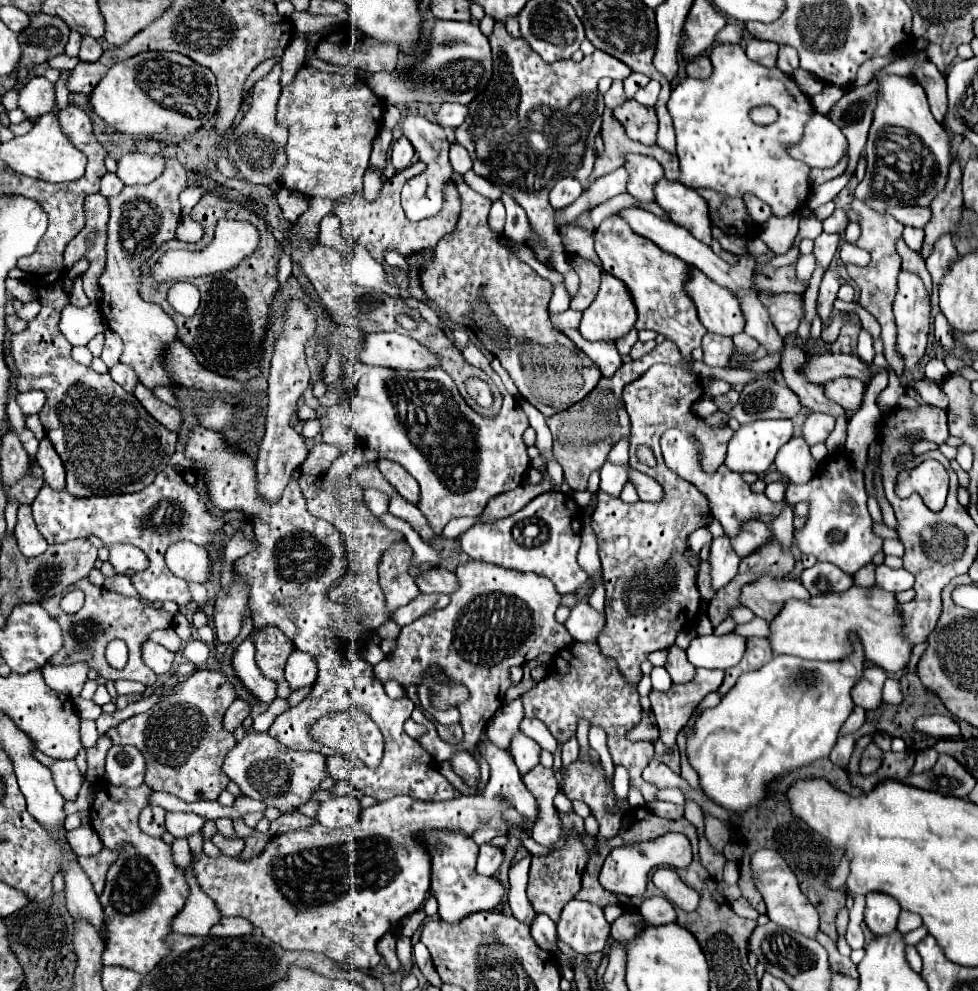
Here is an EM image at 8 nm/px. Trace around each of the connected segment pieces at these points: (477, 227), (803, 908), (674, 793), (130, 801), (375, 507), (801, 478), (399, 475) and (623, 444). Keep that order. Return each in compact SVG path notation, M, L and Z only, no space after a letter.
M462 175L452 177L454 185L458 187L460 199L462 199L462 213L458 219L456 229L450 235L444 235L440 243L434 249L432 263L426 265L422 271L422 287L426 295L442 309L446 311L448 319L452 319L458 325L466 325L474 331L474 335L480 339L480 343L500 359L502 367L510 373L514 385L518 387L520 395L530 401L540 413L546 417L552 417L560 411L566 411L570 405L582 401L600 381L598 367L576 347L564 345L562 333L556 333L548 319L548 301L550 301L550 281L542 279L530 265L522 263L508 247L504 237L496 235L488 227L488 213L492 201L472 191Z
M760 849L752 857L752 871L754 871L756 887L764 897L766 915L770 917L770 921L814 939L814 935L818 931L818 911L808 901L808 897L800 891L800 887L796 883L796 875L792 875L792 871L784 863L784 859L780 859L780 855L776 855L776 851L772 851L772 849Z
M662 789L662 791L658 791L658 793L656 793L656 799L684 805L684 795L682 795L682 791L678 791L678 789Z
M104 783L90 809L90 823L104 837L104 847L118 851L118 859L112 863L104 893L100 895L108 931L102 963L132 969L140 975L150 973L170 953L166 937L172 933L172 919L182 911L190 895L190 885L184 871L174 865L170 845L160 837L142 833L138 827L138 815L148 805L150 793L148 785L128 789Z
M364 489L364 499L366 499L366 505L368 505L368 509L374 513L374 515L380 515L380 513L384 513L386 509L388 509L388 499L386 499L386 495L382 493L382 491L378 491L378 489Z
M792 437L776 455L776 469L792 483L808 483L816 473L818 463L810 455L810 447L804 437Z
M380 459L378 461L378 469L380 473L386 477L386 481L410 503L418 503L420 501L420 489L418 483L412 475L408 475L408 471L404 471L398 463L392 463L388 459Z
M624 437L624 439L620 439L618 443L616 443L616 447L610 451L610 455L608 455L608 463L614 463L614 465L624 465L624 463L628 463L628 439L630 437Z

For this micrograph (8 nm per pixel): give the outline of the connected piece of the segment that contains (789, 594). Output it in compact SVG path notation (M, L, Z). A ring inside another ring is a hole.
M764 575L764 579L758 579L756 583L746 585L742 589L740 599L758 617L772 623L788 599L808 599L808 597L810 593L802 587L800 581L772 579L770 575Z

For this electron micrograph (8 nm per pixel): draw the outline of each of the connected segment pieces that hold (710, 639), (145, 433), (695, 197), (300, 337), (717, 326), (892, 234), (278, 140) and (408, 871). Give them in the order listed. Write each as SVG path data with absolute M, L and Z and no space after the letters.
M736 633L696 637L686 649L688 661L694 667L722 669L722 671L738 665L744 651L746 651L746 637Z
M54 283L52 287L40 287L38 291L42 309L28 323L28 329L12 335L12 357L18 369L16 385L18 391L40 389L46 393L46 405L40 411L40 421L46 429L48 439L58 451L66 467L66 487L72 495L112 495L112 493L138 493L154 481L154 477L168 465L176 451L178 435L160 425L134 395L128 395L112 377L100 375L90 367L72 361L72 345L60 333L60 313L70 303L68 293Z
M660 179L660 183L656 183L656 203L676 225L686 227L696 239L710 245L712 233L706 201L694 189L684 187L678 181Z
M292 299L288 305L286 321L282 325L282 335L276 341L276 351L272 357L270 367L270 379L268 379L268 409L266 409L266 433L258 445L258 457L256 457L256 477L258 477L258 495L268 501L276 503L282 497L282 491L286 489L292 471L306 461L308 449L292 425L290 417L296 411L296 401L310 385L310 371L306 365L304 347L306 341L314 335L316 329L316 315L308 309L306 303Z
M692 271L690 281L686 283L686 291L696 303L698 317L706 331L718 333L724 337L734 337L744 329L744 317L740 305L724 287L716 287L702 271Z
M864 209L862 211L862 219L860 219L860 227L862 227L862 235L860 239L854 243L860 249L866 249L870 253L870 263L866 267L856 267L856 265L846 265L848 275L856 281L856 285L860 287L860 305L870 311L878 323L882 325L882 343L884 343L884 357L890 365L890 369L902 377L904 373L904 359L902 355L896 351L896 323L894 323L894 315L892 315L892 301L894 295L898 291L896 281L898 281L898 273L900 273L900 255L896 251L896 241L902 235L903 225L898 223L892 215L876 215L874 211Z
M276 63L272 67L272 71L254 85L252 103L250 103L246 117L242 119L242 123L236 129L232 129L228 133L228 141L226 141L228 157L230 157L230 161L234 161L240 175L244 179L248 179L250 183L270 185L270 183L278 181L282 165L286 163L284 143L288 139L288 131L284 131L284 127L276 125L278 97L280 97L280 63Z
M482 735L482 745L490 763L490 781L482 793L460 795L458 799L442 803L420 803L406 795L392 797L364 809L360 823L352 827L326 829L314 823L308 829L272 837L260 855L248 859L228 855L208 857L206 853L200 857L192 855L190 867L194 877L200 889L216 903L220 915L246 917L280 947L288 951L316 951L336 963L346 963L356 969L374 969L382 959L376 949L378 939L388 931L396 931L400 921L418 911L426 901L430 889L430 855L422 841L424 831L454 831L472 837L478 827L486 825L508 835L512 827L532 831L538 821L538 803L524 787L508 751L494 747L486 735Z

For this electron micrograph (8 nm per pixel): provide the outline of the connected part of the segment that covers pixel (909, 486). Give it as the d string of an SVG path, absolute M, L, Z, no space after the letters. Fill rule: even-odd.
M926 459L914 469L900 471L896 481L896 494L907 498L912 493L918 493L930 511L940 511L946 503L948 495L948 471L940 461Z

